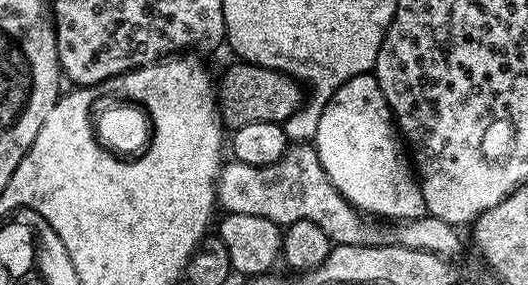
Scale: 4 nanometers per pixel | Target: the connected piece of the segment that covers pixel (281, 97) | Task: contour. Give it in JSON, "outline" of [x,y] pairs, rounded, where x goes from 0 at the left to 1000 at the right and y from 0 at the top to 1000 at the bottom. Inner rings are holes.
{"outline":[[[441,214],[441,225],[415,263],[415,386],[424,442],[447,453],[491,425],[538,432],[568,389],[581,344],[572,295],[561,277],[521,242],[492,235],[481,221]]]}

